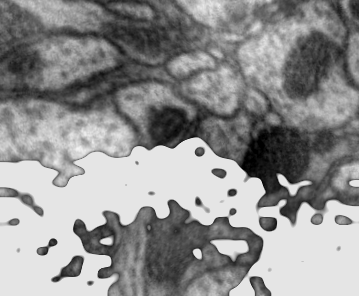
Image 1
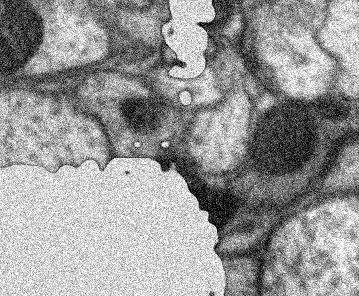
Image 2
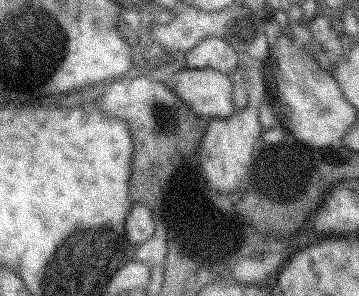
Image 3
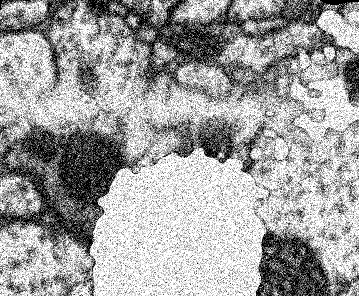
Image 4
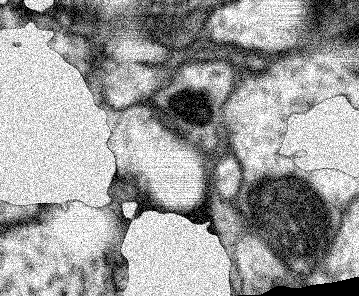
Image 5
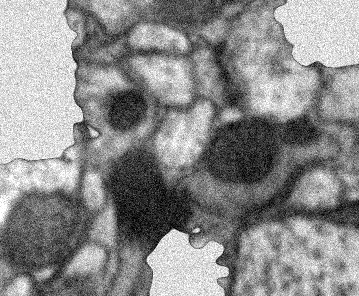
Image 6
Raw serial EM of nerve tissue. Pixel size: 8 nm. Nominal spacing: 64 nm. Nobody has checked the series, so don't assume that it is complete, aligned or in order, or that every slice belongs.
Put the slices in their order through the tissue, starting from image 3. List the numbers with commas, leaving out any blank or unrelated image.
3, 2, 6, 4, 5, 1

